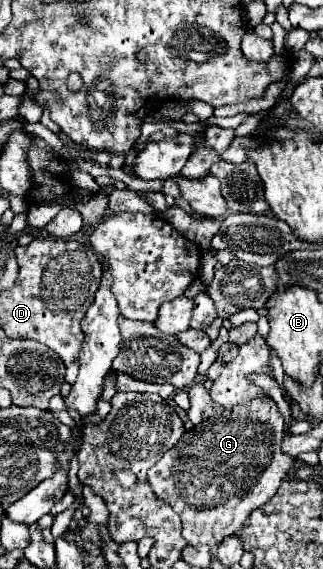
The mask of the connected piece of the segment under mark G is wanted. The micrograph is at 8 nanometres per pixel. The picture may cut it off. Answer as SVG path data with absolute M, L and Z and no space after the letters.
M270 397L252 399L186 431L180 443L148 471L156 499L166 501L180 515L182 537L190 545L204 543L214 553L222 539L238 533L248 515L278 491L296 461L280 451L288 427Z

